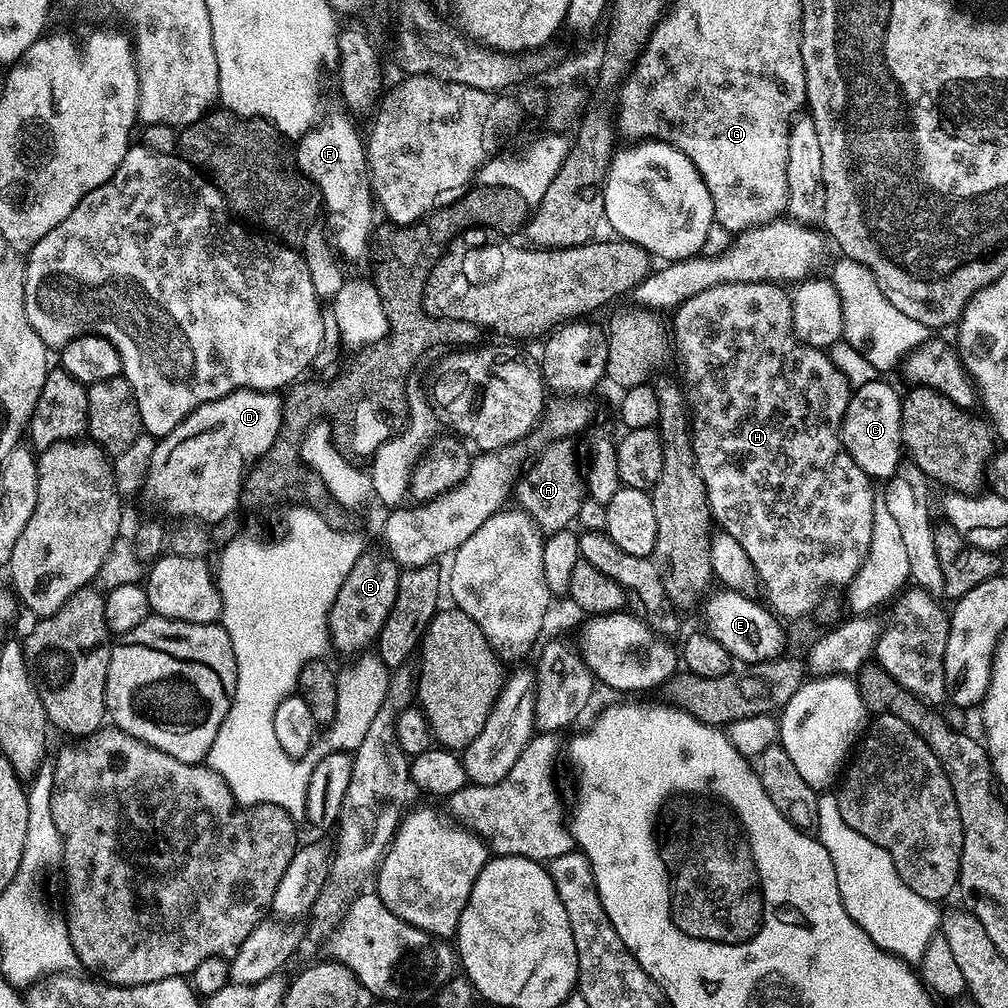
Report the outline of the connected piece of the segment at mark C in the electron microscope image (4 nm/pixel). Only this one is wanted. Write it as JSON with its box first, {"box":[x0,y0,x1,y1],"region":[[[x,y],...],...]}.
{"box":[842,380,902,482],"region":[[[868,380],[861,388],[857,387],[853,391],[846,406],[842,429],[844,446],[854,458],[854,462],[858,462],[858,466],[862,466],[862,470],[866,470],[866,474],[876,482],[891,480],[902,463],[901,399],[901,393],[896,393],[886,381]]]}

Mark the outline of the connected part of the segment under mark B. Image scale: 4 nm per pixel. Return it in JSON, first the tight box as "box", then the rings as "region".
{"box":[328,554,401,654],"region":[[[369,554],[358,558],[350,574],[346,575],[346,580],[342,582],[329,610],[328,632],[331,647],[335,651],[364,654],[375,645],[394,606],[394,598],[398,598],[398,578],[401,571],[399,564],[391,558],[375,560]]]}

